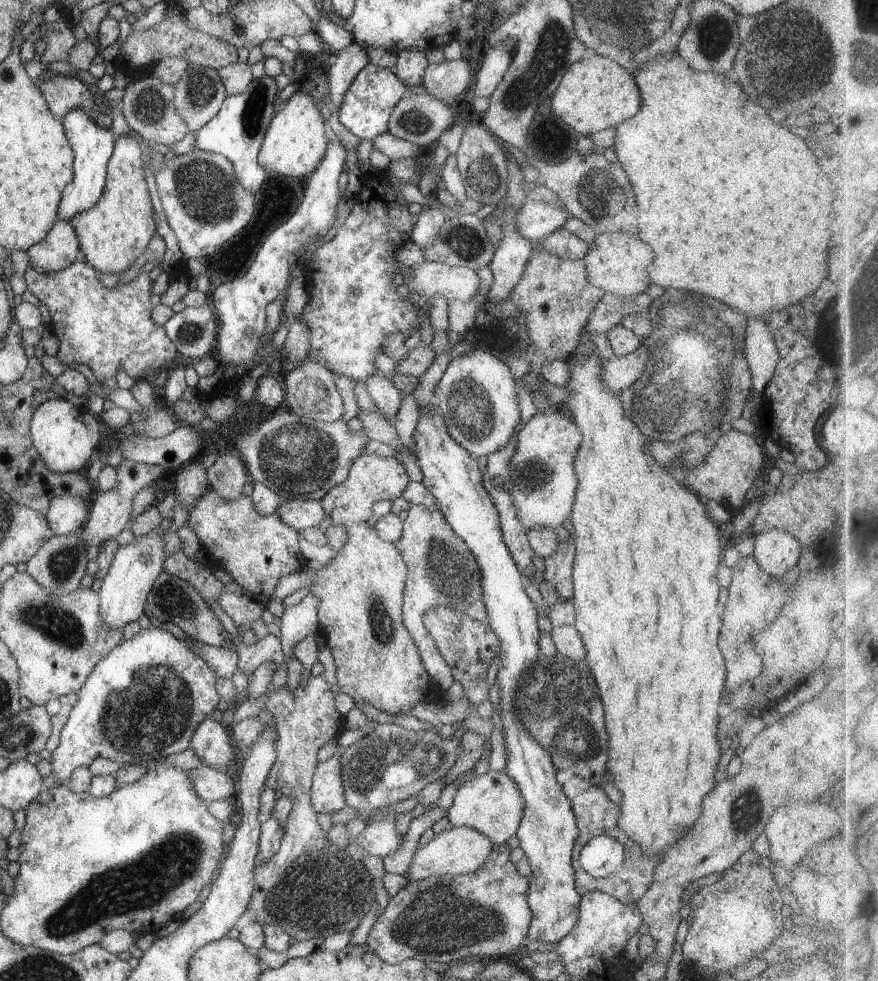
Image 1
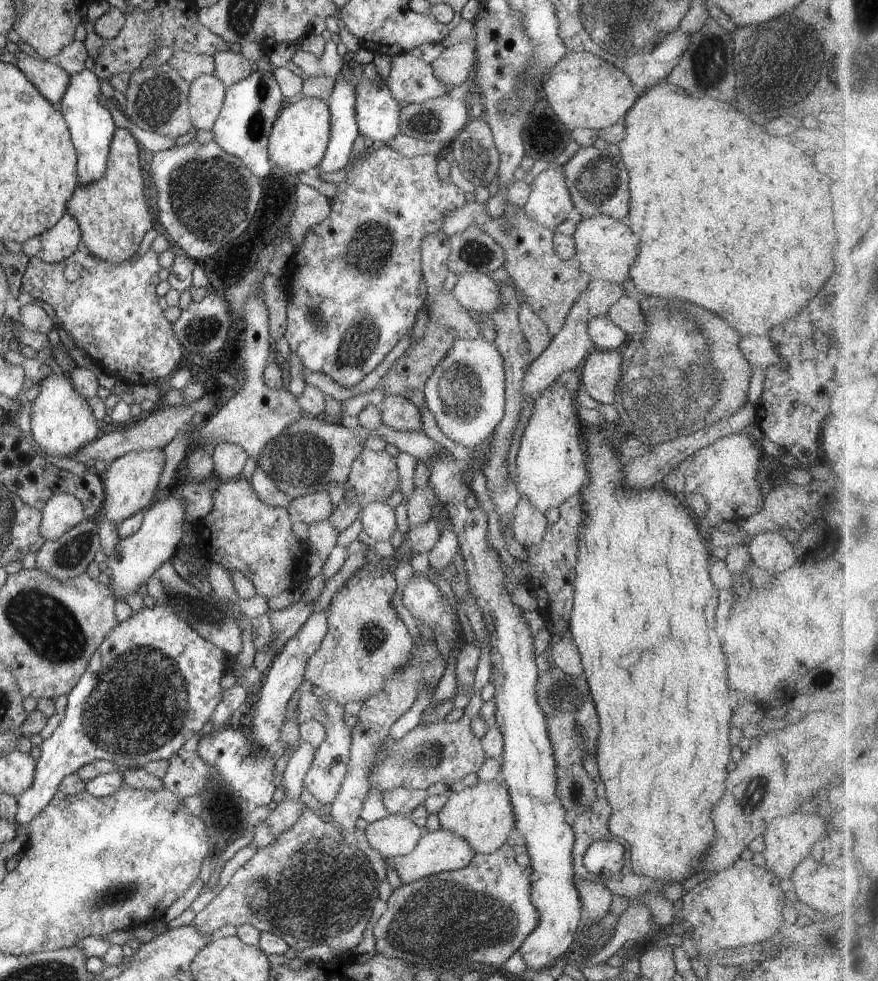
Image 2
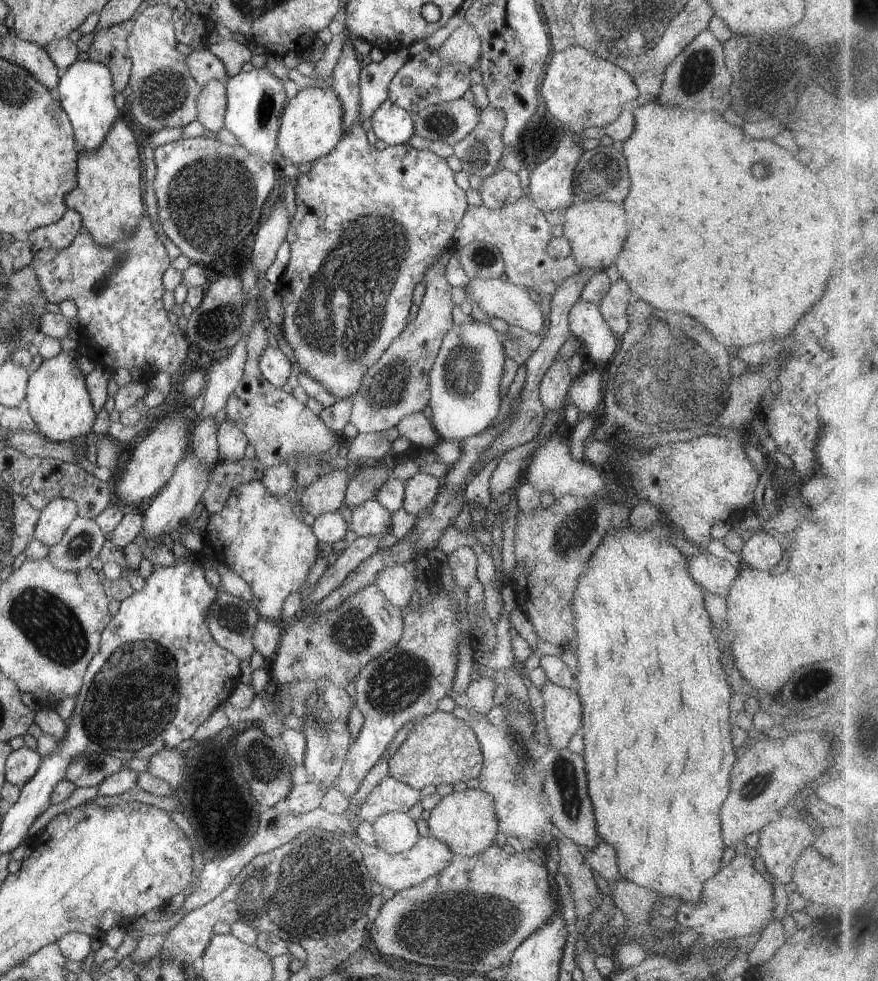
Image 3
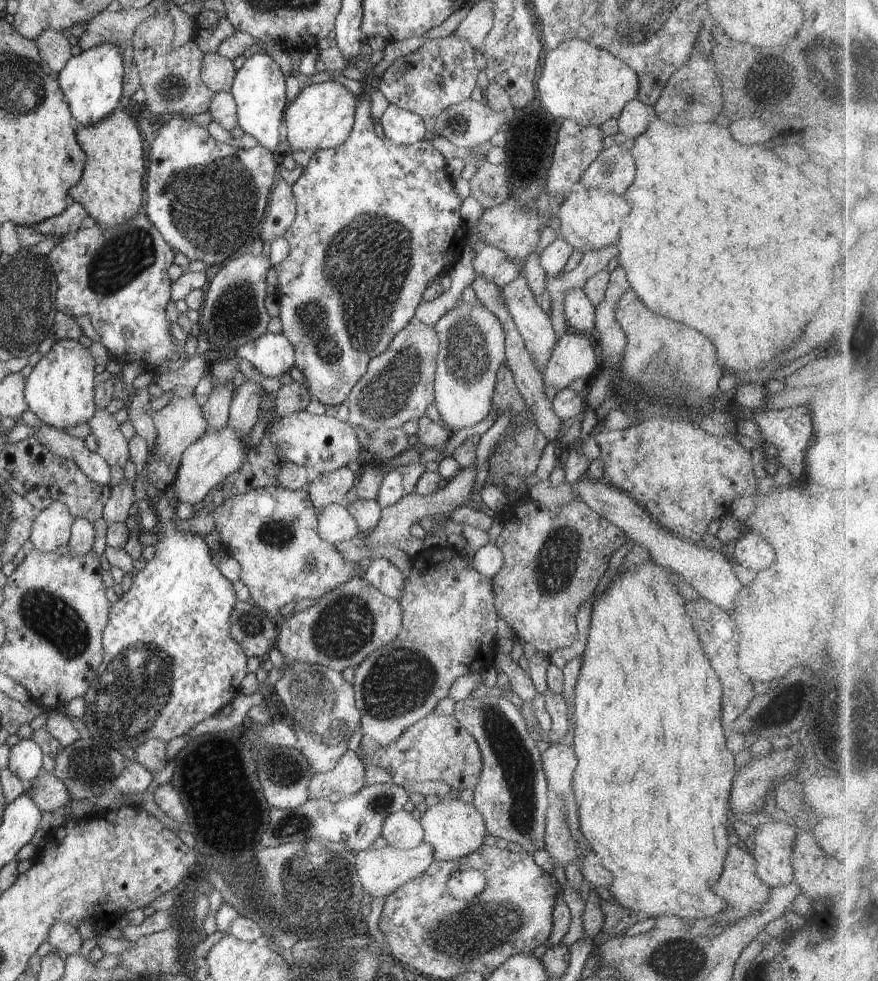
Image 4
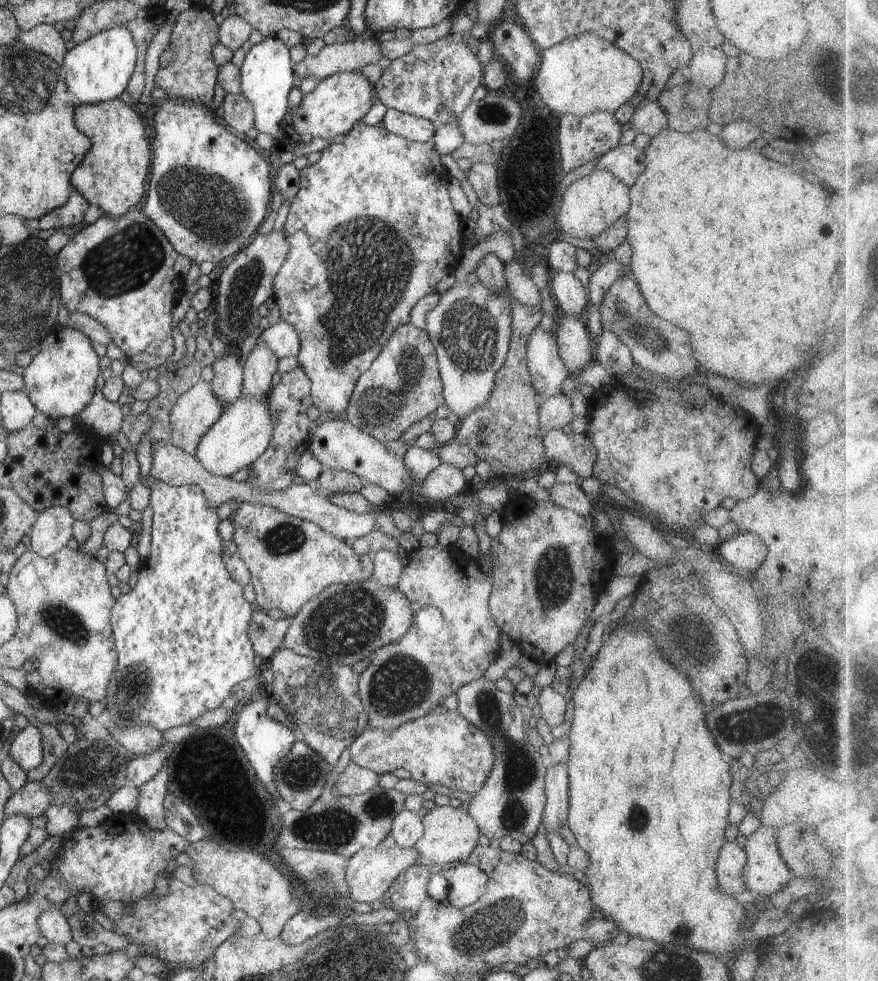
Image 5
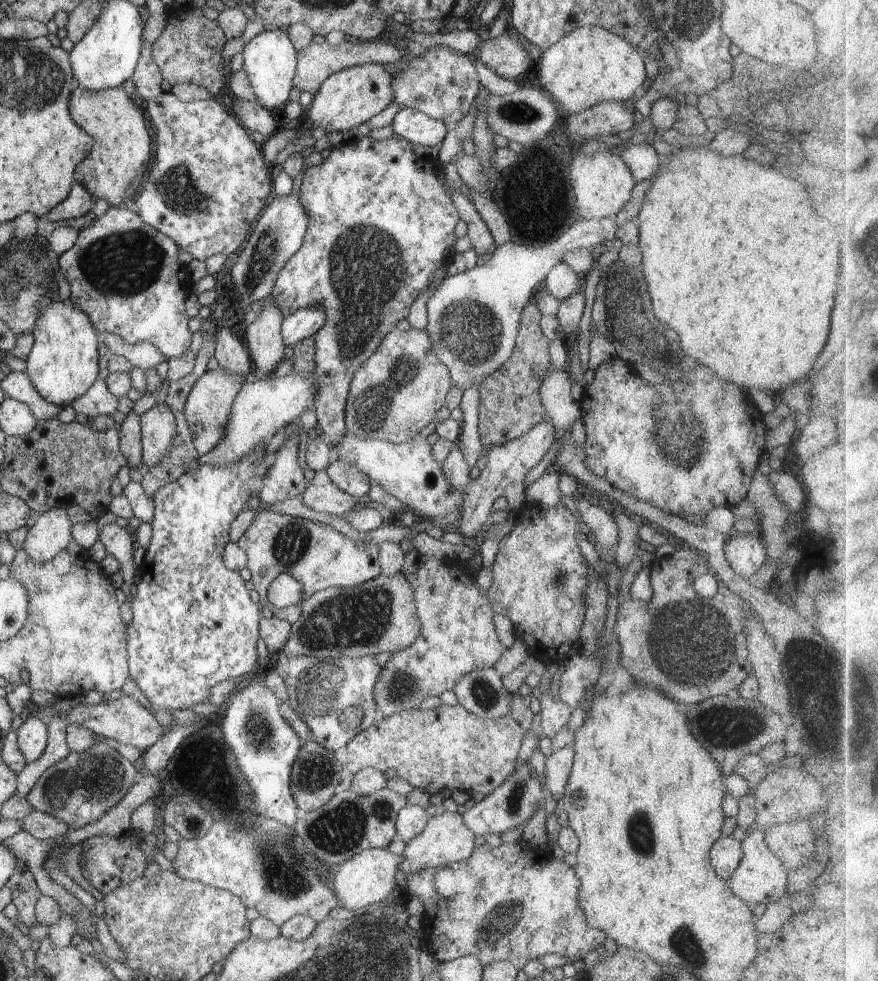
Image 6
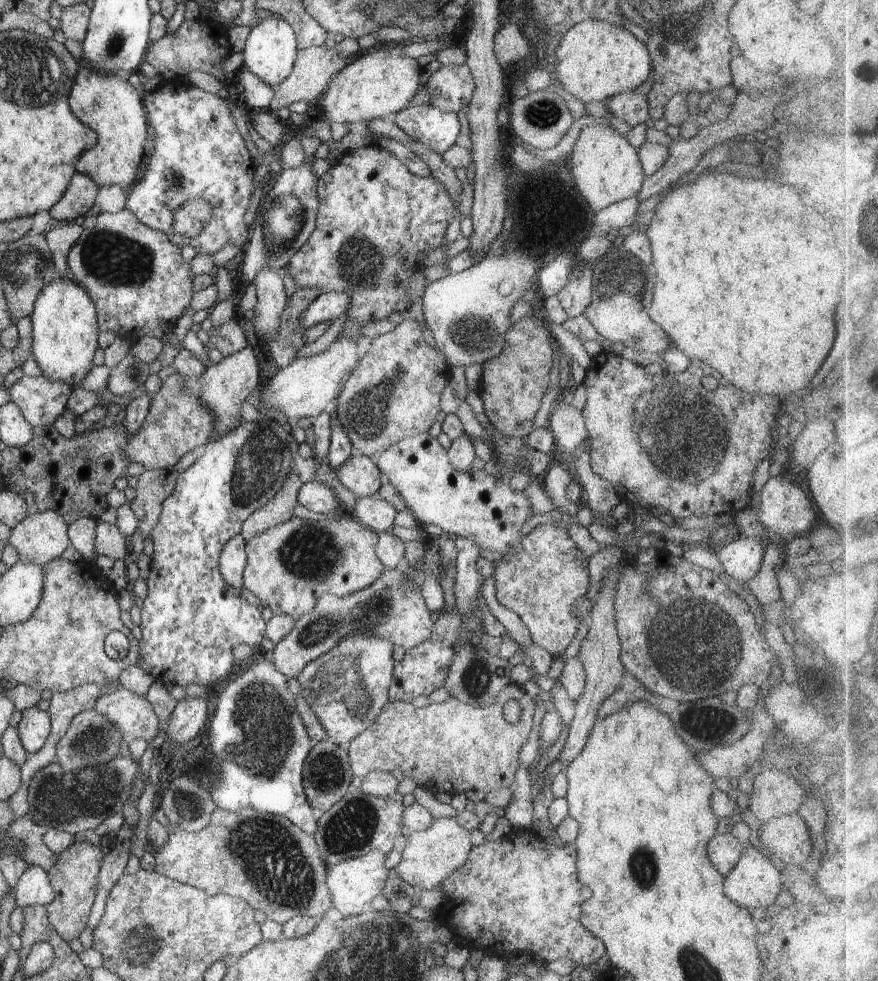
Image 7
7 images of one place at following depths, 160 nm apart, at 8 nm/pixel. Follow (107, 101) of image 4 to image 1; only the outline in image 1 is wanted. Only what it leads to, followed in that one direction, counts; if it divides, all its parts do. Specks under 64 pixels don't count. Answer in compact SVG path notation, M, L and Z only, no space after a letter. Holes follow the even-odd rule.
M83 109L71 110L62 120L66 138L73 150L73 179L62 191L58 205L57 220L71 221L74 216L91 209L105 189L107 164L115 150L116 135L110 126L100 127Z

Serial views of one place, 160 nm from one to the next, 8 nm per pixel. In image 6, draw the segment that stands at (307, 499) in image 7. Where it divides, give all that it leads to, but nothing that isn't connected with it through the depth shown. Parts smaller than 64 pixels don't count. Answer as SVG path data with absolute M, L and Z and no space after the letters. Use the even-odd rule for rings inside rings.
M332 483L308 485L301 494L303 503L316 512L326 512L342 517L348 510L352 510L360 501L351 494L336 488Z

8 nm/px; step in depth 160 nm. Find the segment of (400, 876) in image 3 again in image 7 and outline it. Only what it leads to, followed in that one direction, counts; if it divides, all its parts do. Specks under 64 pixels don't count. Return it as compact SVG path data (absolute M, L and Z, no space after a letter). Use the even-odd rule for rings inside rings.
M370 851L361 857L348 859L329 867L327 870L327 887L331 899L344 917L359 915L370 909L370 902L383 891L389 869L384 865L387 855L380 851Z

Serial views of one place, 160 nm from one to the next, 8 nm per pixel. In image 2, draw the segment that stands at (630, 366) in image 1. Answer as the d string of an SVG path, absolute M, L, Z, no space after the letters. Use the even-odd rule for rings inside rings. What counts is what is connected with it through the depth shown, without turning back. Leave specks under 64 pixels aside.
M594 349L578 370L580 389L585 390L602 407L606 404L614 404L616 386L622 374L622 363L621 349L615 351Z

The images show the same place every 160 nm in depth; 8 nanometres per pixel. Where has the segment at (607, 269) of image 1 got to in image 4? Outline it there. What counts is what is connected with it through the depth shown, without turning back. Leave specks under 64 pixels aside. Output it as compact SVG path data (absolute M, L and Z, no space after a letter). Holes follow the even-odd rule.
M578 187L561 204L557 215L560 218L560 235L571 244L577 254L598 251L616 245L623 220L630 214L630 205L614 193L605 193L598 189Z

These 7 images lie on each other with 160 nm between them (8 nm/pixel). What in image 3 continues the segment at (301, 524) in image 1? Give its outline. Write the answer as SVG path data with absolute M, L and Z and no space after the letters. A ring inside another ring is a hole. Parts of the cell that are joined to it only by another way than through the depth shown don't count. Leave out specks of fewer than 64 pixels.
M344 469L330 471L303 490L298 498L299 503L315 518L335 513L344 504L348 483Z

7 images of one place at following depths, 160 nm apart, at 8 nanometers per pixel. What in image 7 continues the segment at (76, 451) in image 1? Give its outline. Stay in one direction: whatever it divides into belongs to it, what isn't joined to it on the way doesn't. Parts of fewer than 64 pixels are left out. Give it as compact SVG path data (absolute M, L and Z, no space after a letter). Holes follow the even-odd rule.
M55 276L48 284L41 286L41 291L36 297L32 314L33 343L31 355L40 367L42 376L49 381L64 381L72 388L76 386L94 366L92 358L97 349L97 338L100 334L97 325L97 310L91 296L80 285L71 280L70 276Z

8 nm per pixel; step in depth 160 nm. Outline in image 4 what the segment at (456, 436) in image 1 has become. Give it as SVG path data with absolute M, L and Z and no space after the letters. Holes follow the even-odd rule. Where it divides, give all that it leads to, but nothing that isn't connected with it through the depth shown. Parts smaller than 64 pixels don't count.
M460 302L433 326L439 336L435 399L440 422L452 433L484 420L493 411L498 369L505 364L505 334L498 317L484 306Z

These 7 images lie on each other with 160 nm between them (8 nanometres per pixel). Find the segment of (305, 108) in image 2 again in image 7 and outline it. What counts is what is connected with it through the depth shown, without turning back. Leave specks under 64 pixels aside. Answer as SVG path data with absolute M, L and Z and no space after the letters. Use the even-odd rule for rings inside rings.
M385 44L372 49L368 54L356 58L354 62L346 65L336 76L332 77L328 88L317 100L322 105L324 116L330 123L349 125L351 122L370 123L374 118L385 118L408 107L412 97L418 92L418 78L421 69L416 65L416 59L401 53L401 44Z

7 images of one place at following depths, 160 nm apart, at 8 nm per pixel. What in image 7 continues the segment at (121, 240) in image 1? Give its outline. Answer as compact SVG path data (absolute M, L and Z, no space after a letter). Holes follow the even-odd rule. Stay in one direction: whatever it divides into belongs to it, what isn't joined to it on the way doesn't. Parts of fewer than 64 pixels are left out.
M82 66L68 100L74 116L97 134L96 144L75 162L76 173L89 176L100 188L118 185L128 193L126 188L137 180L140 164L151 146L141 90L132 87L124 74L106 75Z

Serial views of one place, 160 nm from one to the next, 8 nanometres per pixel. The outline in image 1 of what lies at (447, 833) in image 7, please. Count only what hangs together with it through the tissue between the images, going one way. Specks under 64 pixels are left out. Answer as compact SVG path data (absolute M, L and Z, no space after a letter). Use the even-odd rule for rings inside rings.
M489 770L484 774L474 775L459 786L453 799L453 804L446 815L454 827L475 828L494 845L506 843L516 834L525 809L522 793L514 780L504 771Z

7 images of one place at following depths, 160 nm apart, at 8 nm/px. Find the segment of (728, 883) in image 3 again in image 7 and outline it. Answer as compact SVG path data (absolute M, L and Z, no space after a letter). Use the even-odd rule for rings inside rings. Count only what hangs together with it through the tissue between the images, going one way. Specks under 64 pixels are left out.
M731 833L717 834L718 836L714 836L708 844L708 856L710 856L714 868L725 876L738 862L745 849L745 844L742 844Z

